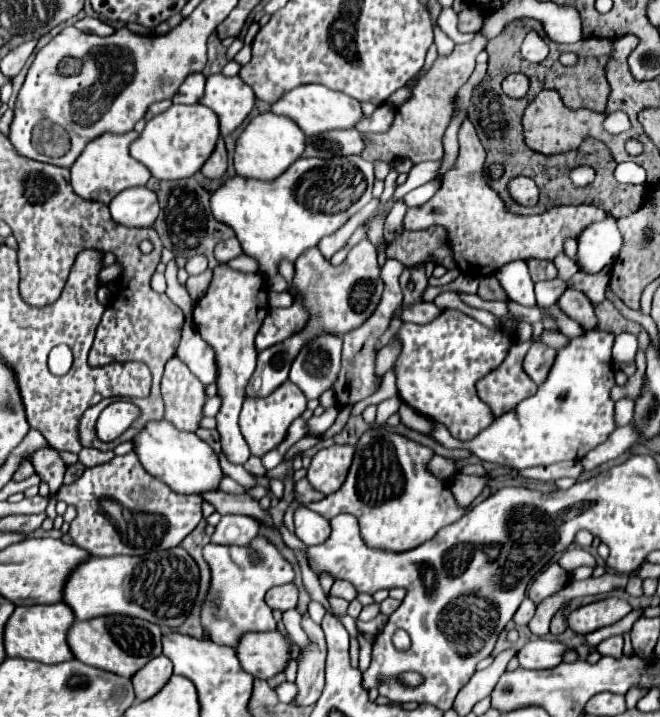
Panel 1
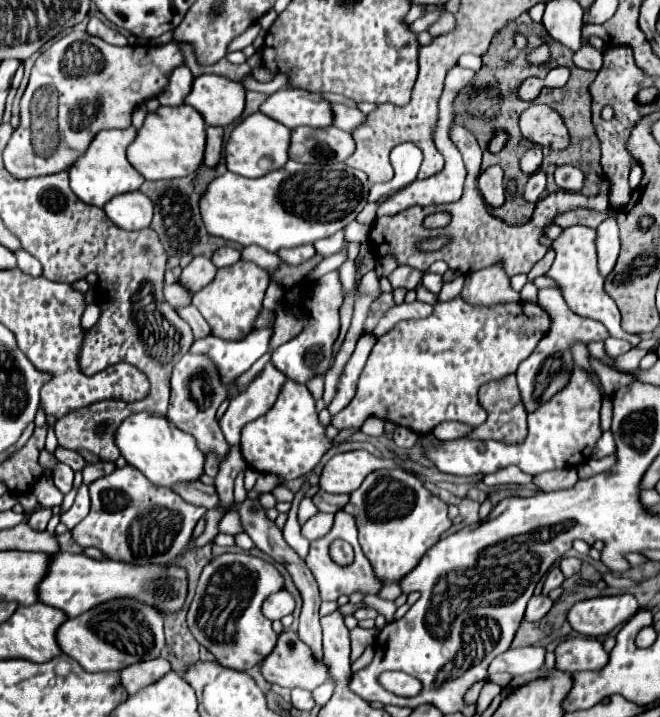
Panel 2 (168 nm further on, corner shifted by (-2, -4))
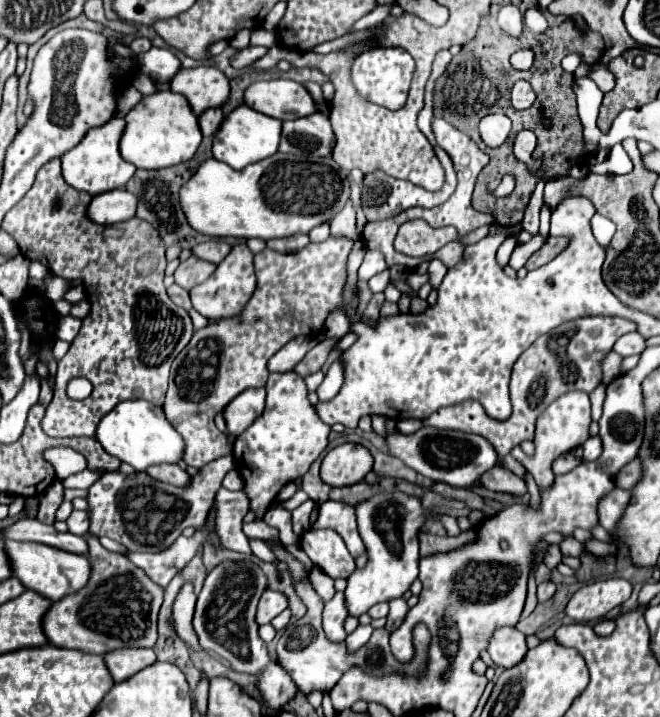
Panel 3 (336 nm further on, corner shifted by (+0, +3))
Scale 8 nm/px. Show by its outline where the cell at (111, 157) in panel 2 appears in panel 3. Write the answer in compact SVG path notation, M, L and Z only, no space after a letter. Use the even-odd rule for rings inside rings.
M112 118L110 122L86 132L82 142L78 146L70 148L62 156L62 176L64 176L64 180L72 188L84 190L92 196L114 190L114 188L122 188L132 178L132 174L136 172L136 168L120 156L118 142L120 142L122 132L124 132L124 118Z

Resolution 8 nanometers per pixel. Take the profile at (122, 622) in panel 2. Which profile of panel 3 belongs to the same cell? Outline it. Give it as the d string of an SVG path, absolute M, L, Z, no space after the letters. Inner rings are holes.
M88 536L88 546L92 570L86 586L78 590L78 594L60 598L44 614L42 630L48 642L60 648L76 648L90 654L106 654L126 646L152 648L158 638L156 616L162 606L164 590L126 556L102 548L96 536Z

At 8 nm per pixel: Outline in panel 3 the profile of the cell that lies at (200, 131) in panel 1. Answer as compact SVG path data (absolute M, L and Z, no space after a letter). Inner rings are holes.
M170 90L144 96L128 114L126 128L120 138L120 154L136 168L168 168L190 160L202 142L196 114L182 94Z

